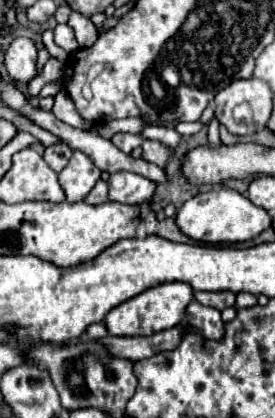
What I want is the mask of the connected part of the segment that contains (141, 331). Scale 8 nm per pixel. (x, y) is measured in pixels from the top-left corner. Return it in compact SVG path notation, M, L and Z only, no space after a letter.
M162 283L114 307L106 315L104 323L110 335L154 335L158 331L164 331L182 323L184 311L188 309L188 303L192 299L194 299L194 291L192 287L188 287L188 283Z

